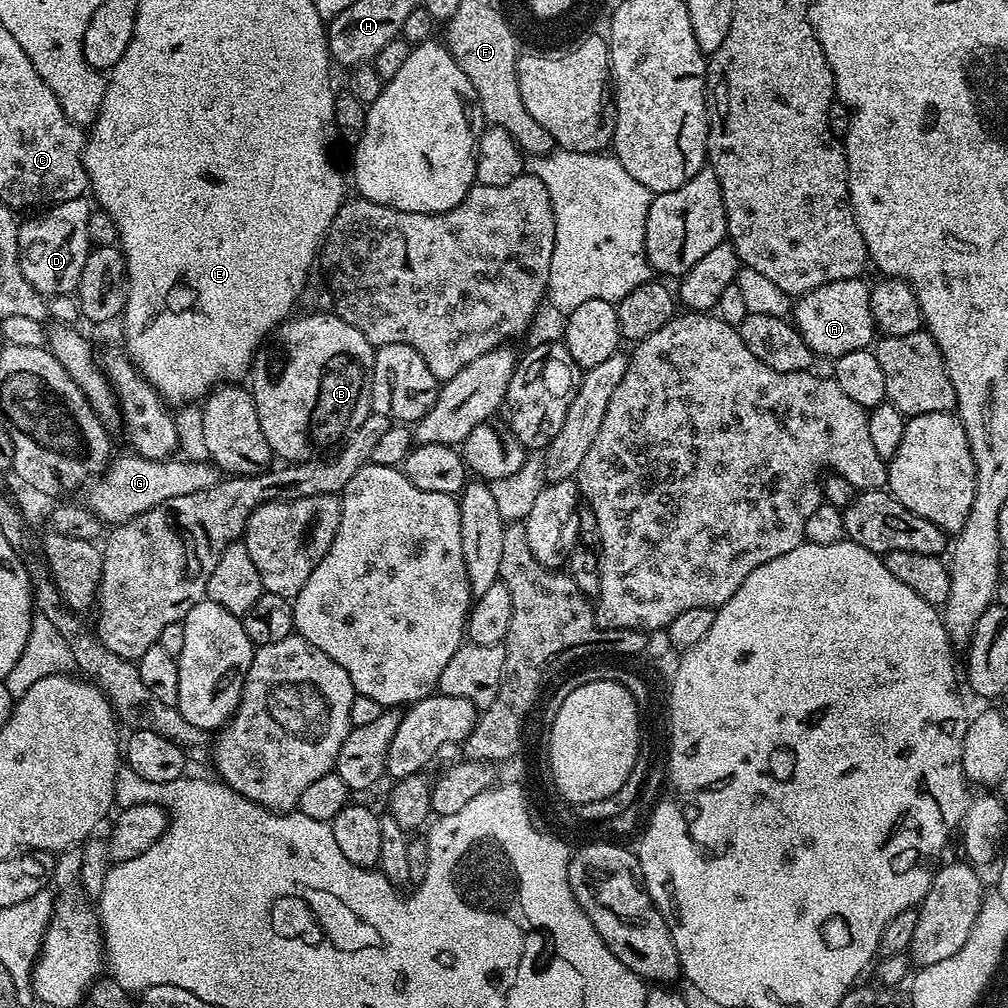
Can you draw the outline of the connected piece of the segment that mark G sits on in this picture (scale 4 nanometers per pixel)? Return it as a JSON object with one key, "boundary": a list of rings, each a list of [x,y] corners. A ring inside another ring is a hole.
{"boundary":[[[127,454],[117,455],[109,461],[103,477],[97,479],[90,487],[89,508],[107,525],[124,524],[130,518],[168,501],[178,494],[196,493],[198,490],[211,488],[220,478],[215,465],[202,460],[163,460],[146,459],[143,456]]]}

